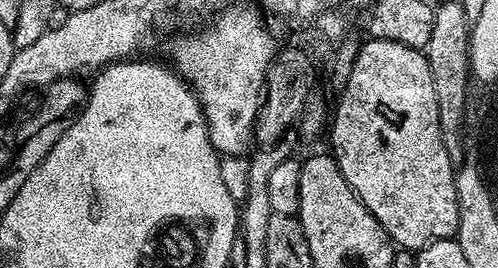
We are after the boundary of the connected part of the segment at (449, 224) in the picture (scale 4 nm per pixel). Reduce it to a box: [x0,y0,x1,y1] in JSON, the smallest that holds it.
[331,39,458,250]

